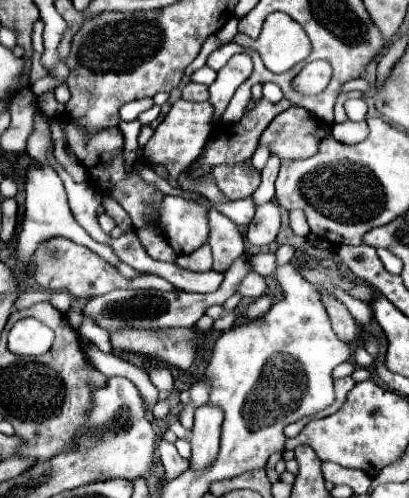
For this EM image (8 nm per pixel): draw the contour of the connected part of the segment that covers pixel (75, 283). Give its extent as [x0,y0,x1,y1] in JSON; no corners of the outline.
[32,239,172,299]

